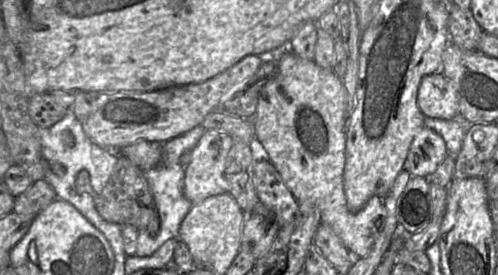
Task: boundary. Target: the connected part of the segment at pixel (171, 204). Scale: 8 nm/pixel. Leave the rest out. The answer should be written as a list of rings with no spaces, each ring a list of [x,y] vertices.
[[[198,126],[186,134],[171,139],[161,145],[162,161],[156,167],[144,171],[144,176],[153,196],[159,218],[159,231],[150,234],[147,230],[138,231],[136,256],[149,257],[153,255],[166,241],[179,239],[181,223],[189,213],[193,204],[183,193],[185,169],[180,164],[180,157],[191,153],[200,138],[205,134],[206,129]]]

